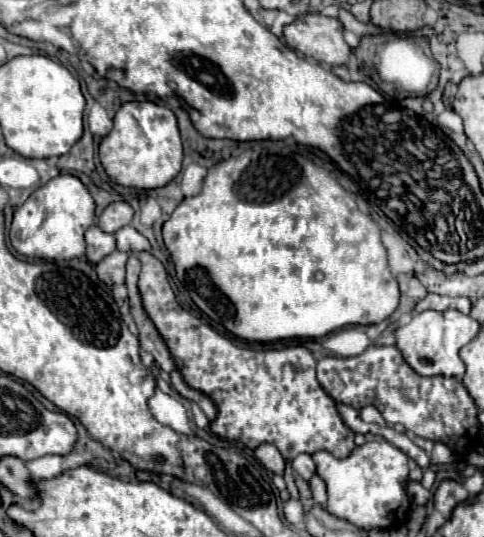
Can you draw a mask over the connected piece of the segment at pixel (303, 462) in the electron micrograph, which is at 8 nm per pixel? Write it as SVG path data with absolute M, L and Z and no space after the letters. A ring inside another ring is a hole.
M299 454L293 462L291 462L293 470L303 478L303 480L311 480L311 476L315 474L315 462L309 454Z

